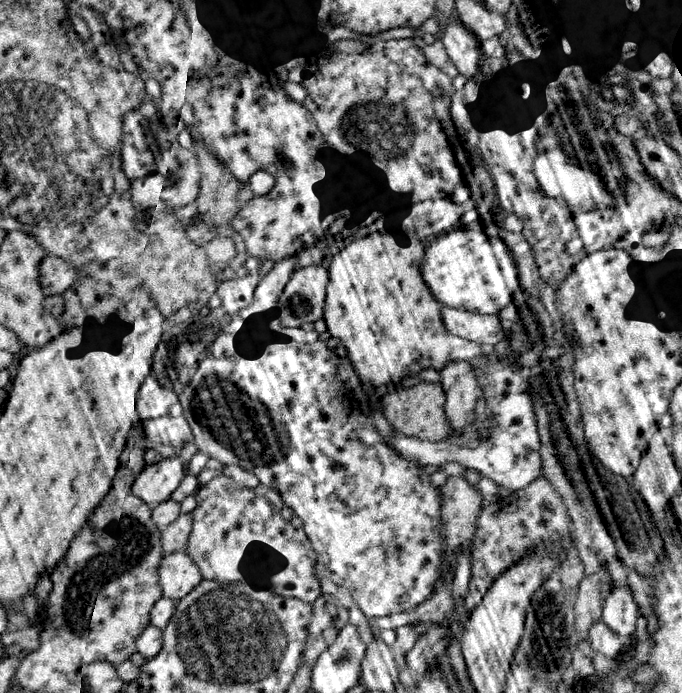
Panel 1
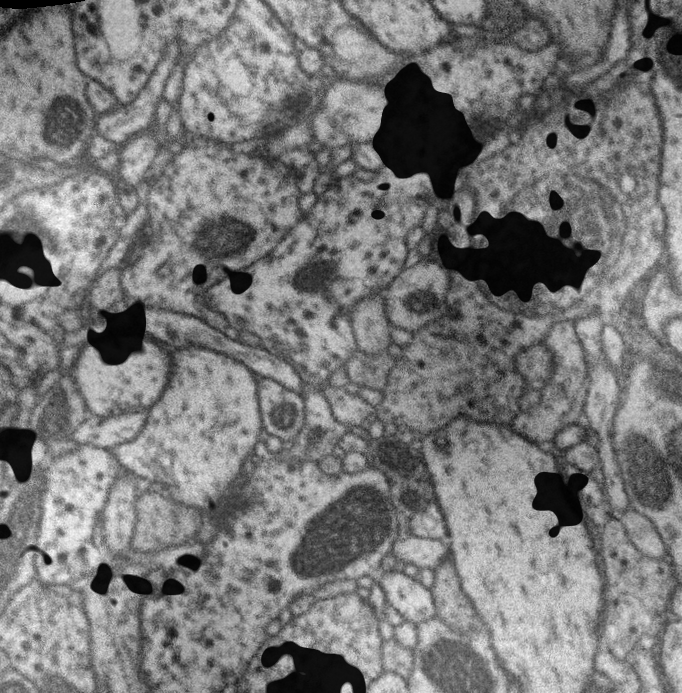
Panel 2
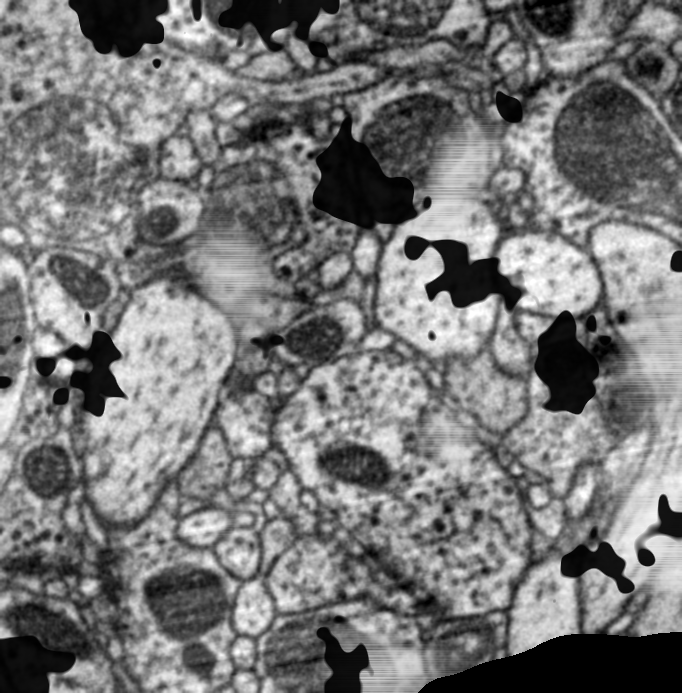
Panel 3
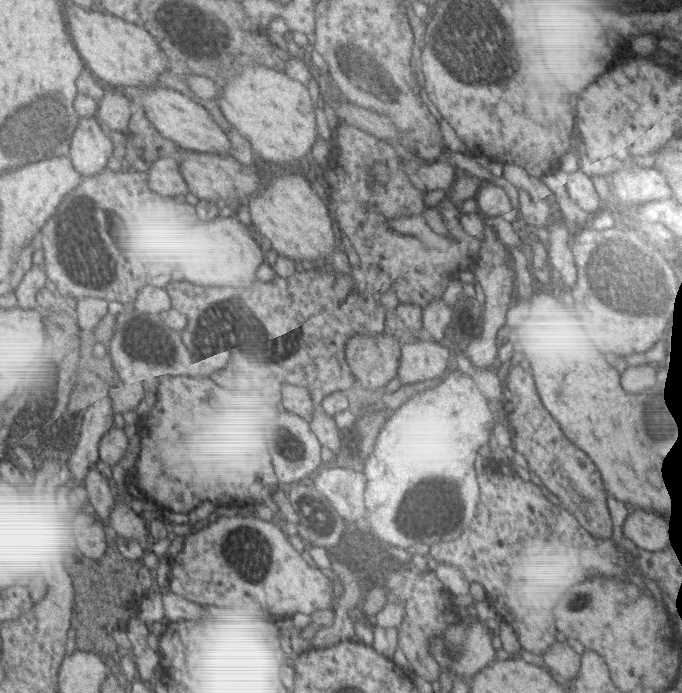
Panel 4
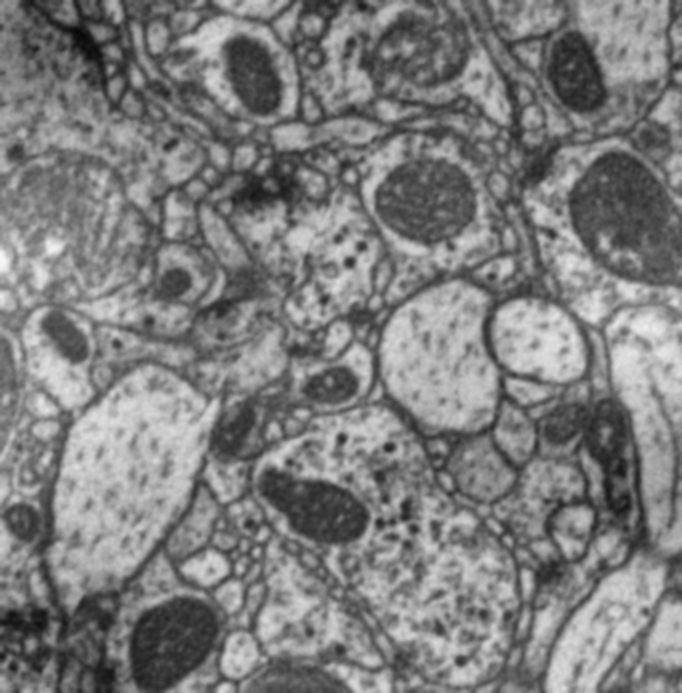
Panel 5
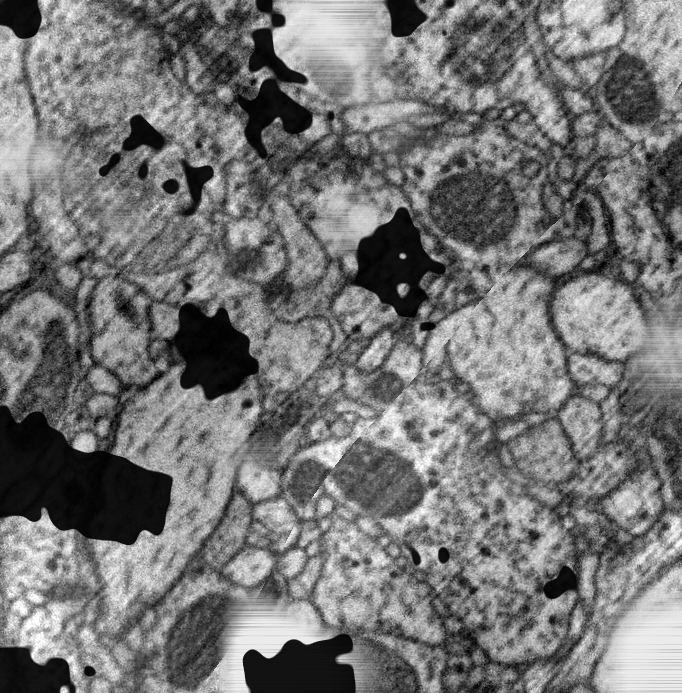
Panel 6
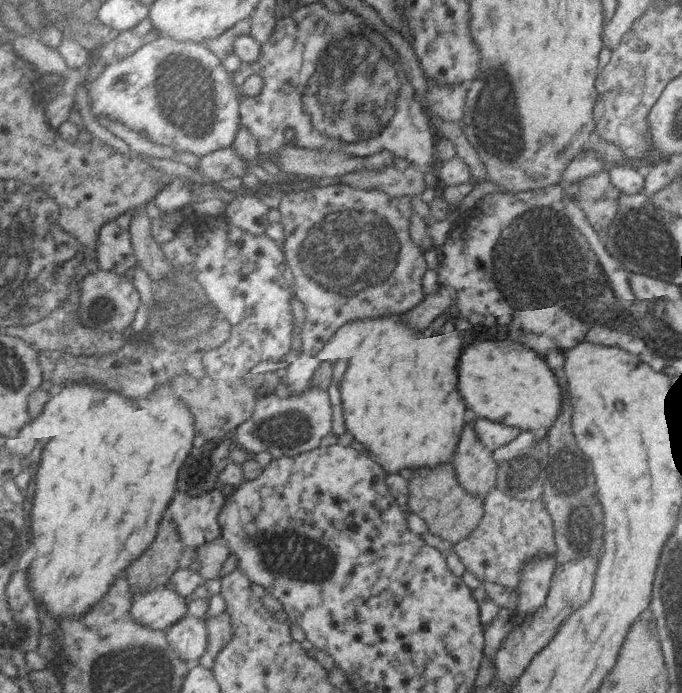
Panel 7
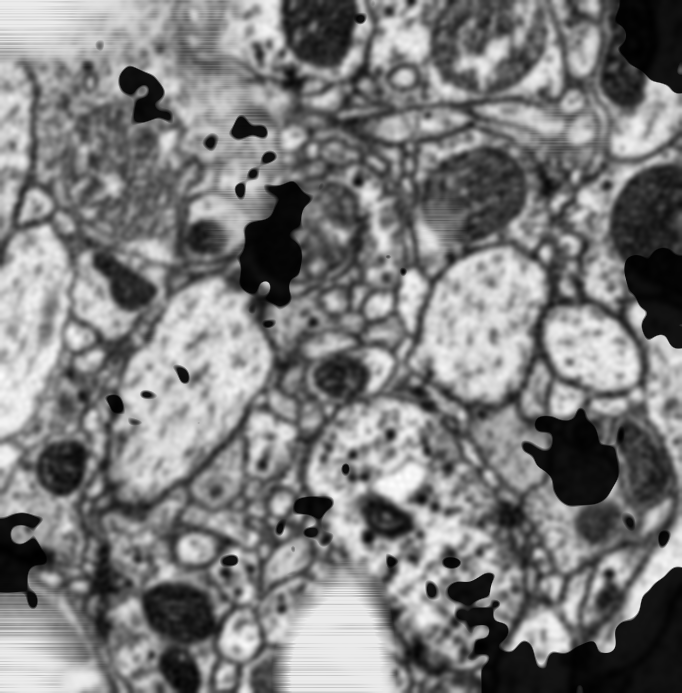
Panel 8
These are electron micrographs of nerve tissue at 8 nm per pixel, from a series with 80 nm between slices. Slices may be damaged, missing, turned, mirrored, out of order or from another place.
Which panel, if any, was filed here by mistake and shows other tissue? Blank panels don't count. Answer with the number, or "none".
4

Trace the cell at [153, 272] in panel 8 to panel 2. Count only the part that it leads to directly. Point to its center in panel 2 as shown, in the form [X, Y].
[563, 399]

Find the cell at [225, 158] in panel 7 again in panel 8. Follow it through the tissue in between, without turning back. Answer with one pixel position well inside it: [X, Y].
[336, 97]

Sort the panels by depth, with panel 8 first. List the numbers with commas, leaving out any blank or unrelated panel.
8, 3, 7, 5, 6, 1, 2

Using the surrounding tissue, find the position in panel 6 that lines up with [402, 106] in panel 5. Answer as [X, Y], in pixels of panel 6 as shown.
[453, 111]

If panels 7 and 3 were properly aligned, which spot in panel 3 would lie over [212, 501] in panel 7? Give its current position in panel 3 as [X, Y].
[255, 413]

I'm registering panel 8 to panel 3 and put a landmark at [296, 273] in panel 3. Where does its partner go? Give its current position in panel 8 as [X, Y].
[337, 307]

